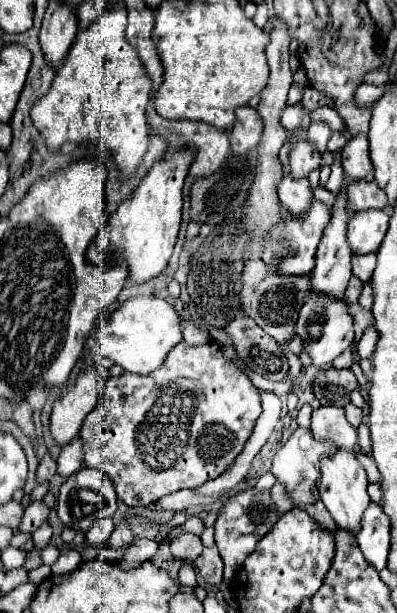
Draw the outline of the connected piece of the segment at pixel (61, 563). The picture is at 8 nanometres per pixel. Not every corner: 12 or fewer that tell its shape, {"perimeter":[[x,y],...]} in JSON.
{"perimeter":[[59,548],[53,574],[69,574],[81,562],[79,550]]}

